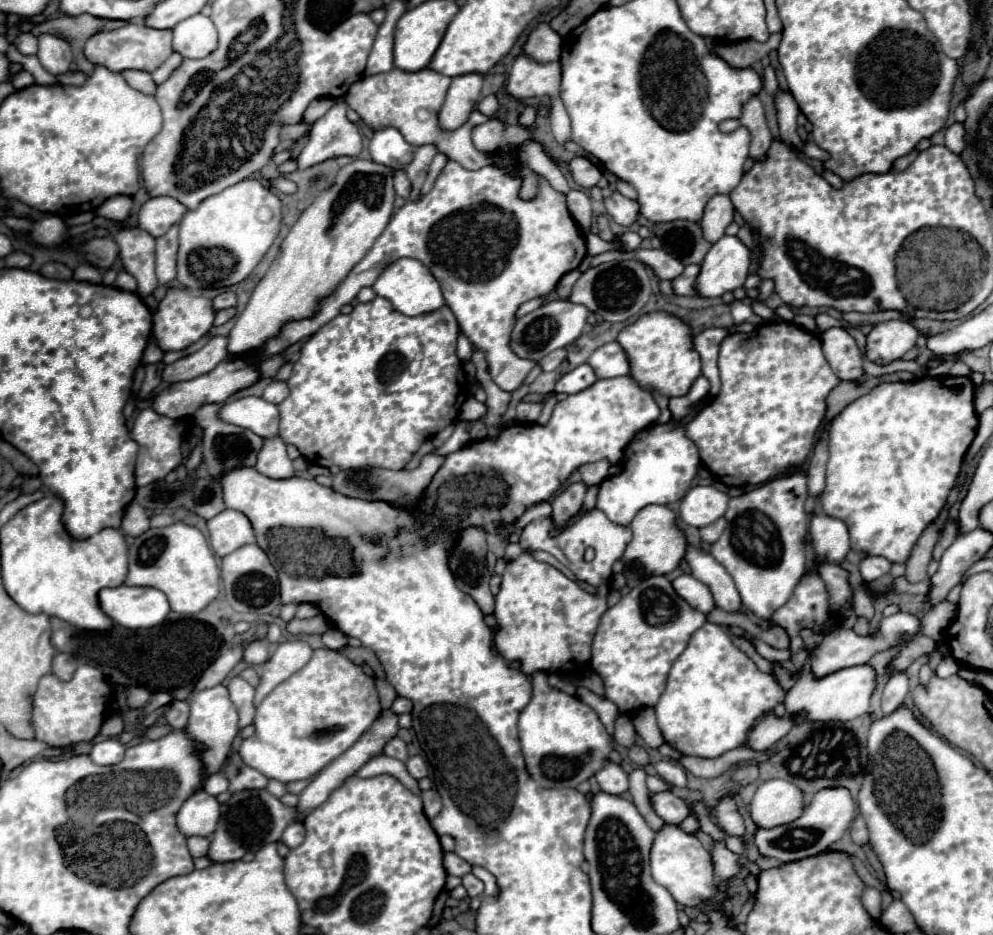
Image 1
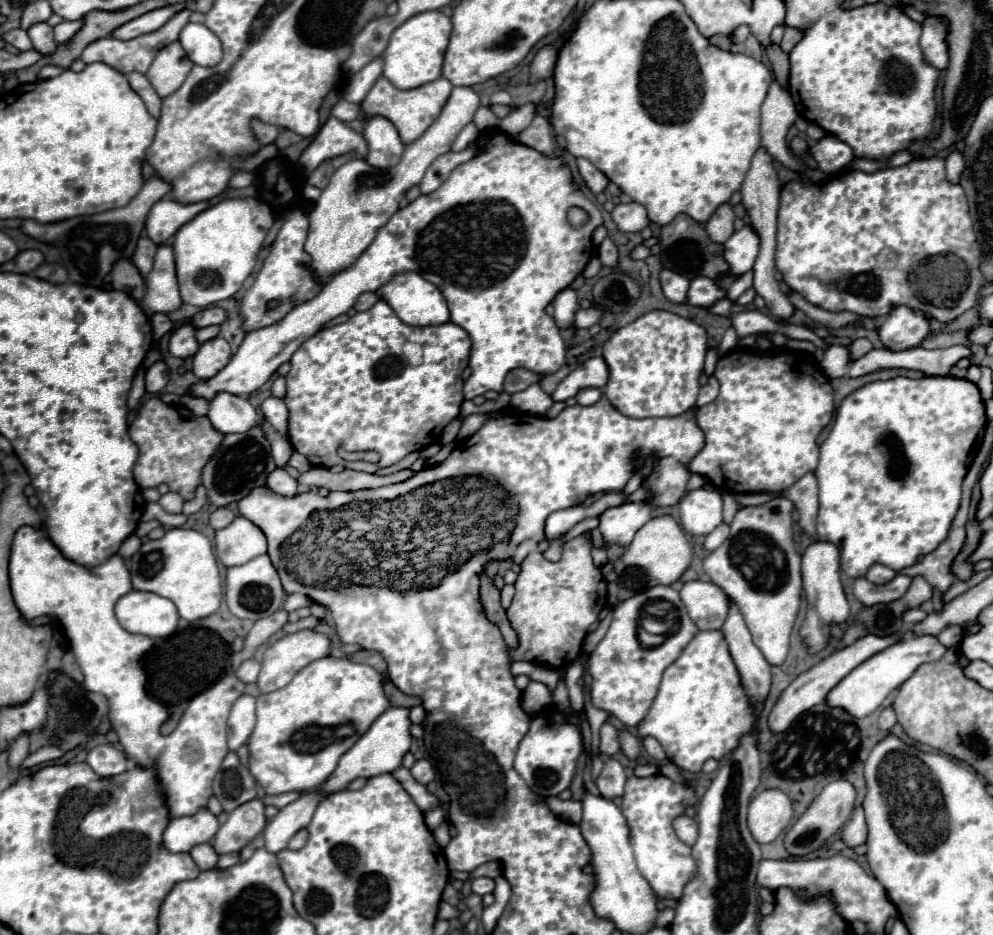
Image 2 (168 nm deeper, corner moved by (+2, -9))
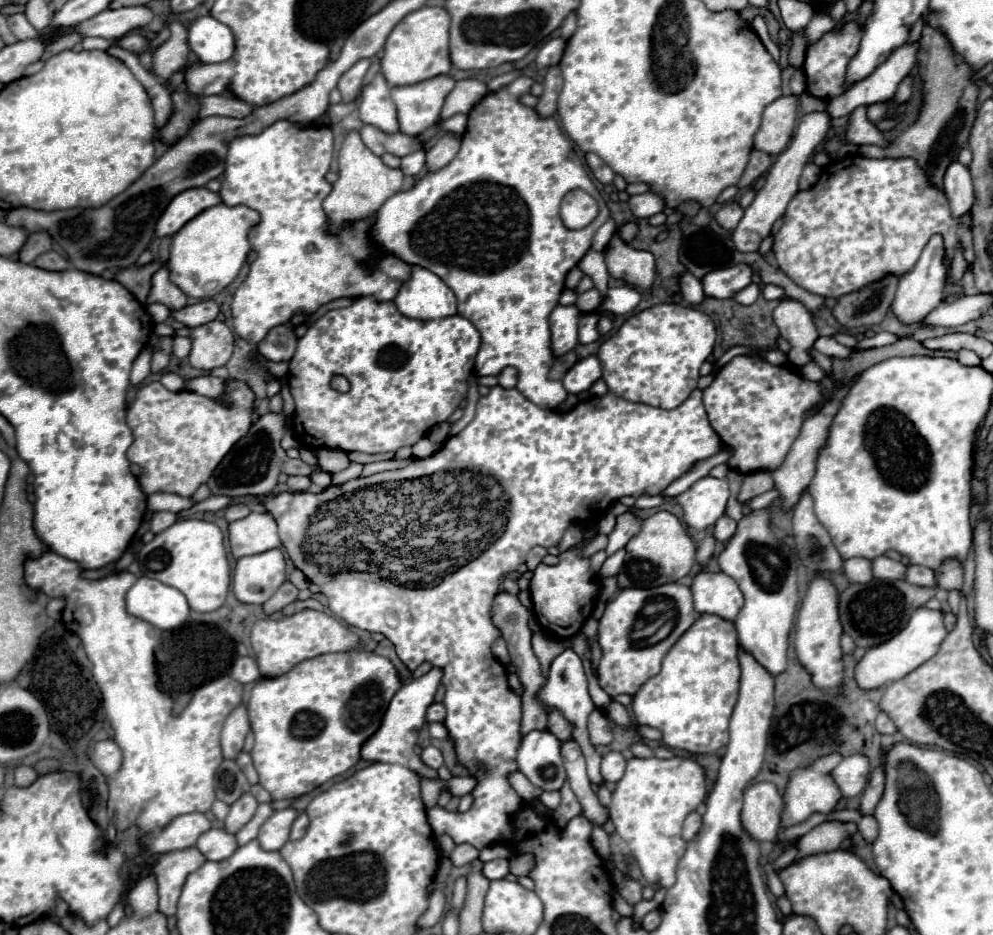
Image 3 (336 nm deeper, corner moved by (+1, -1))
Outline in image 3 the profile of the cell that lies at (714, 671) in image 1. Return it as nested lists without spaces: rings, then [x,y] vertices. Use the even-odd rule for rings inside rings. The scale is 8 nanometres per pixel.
[[[701,615],[689,631],[671,647],[663,659],[661,671],[651,677],[633,697],[633,715],[639,725],[655,727],[663,733],[663,743],[671,749],[687,753],[715,753],[729,743],[729,719],[737,703],[739,691],[739,661],[737,661],[737,631],[735,623],[719,619],[717,615]]]

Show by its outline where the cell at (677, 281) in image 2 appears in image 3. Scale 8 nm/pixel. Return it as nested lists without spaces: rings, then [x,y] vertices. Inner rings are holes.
[[[683,273],[679,277],[679,289],[681,289],[681,295],[685,297],[685,301],[697,305],[705,299],[703,295],[703,285],[699,279],[695,279],[691,273]]]

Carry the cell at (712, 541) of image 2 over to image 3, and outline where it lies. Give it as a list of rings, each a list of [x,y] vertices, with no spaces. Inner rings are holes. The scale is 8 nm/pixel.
[[[723,515],[717,523],[715,523],[715,539],[717,541],[727,541],[733,533],[735,533],[735,527],[737,527],[737,523],[731,519],[731,517],[727,517],[727,515]]]

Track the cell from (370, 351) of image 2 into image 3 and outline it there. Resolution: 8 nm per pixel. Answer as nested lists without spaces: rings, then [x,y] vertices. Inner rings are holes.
[[[359,297],[351,307],[327,311],[299,339],[297,351],[289,361],[289,387],[295,399],[295,437],[313,449],[323,445],[347,453],[395,453],[403,445],[415,445],[431,427],[447,421],[459,407],[457,395],[461,399],[467,395],[467,377],[473,371],[479,341],[479,331],[461,315],[437,321],[409,319],[397,311],[393,301]],[[335,375],[347,377],[351,383],[347,393],[331,389]]]

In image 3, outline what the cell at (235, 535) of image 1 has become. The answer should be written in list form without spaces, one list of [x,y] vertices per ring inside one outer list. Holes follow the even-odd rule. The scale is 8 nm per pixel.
[[[251,513],[229,523],[229,547],[235,559],[279,547],[273,517],[269,513]]]

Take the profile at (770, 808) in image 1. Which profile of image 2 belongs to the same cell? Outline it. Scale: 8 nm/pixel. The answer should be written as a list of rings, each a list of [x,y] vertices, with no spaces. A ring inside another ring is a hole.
[[[766,789],[748,805],[748,829],[758,843],[772,843],[792,819],[792,801],[786,793]]]

